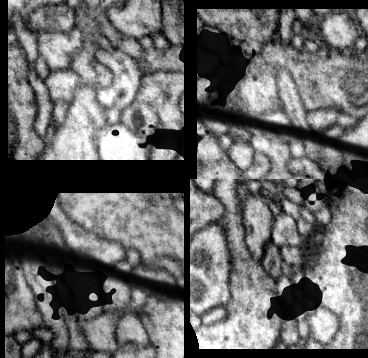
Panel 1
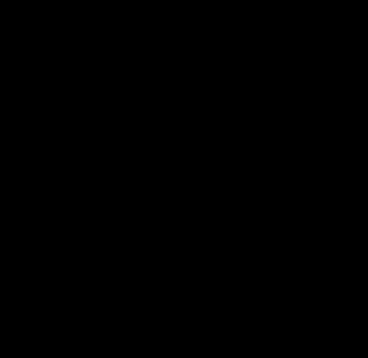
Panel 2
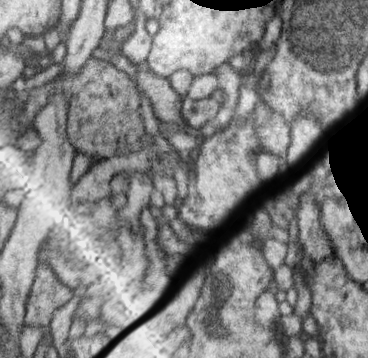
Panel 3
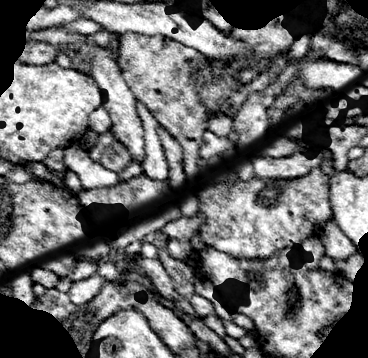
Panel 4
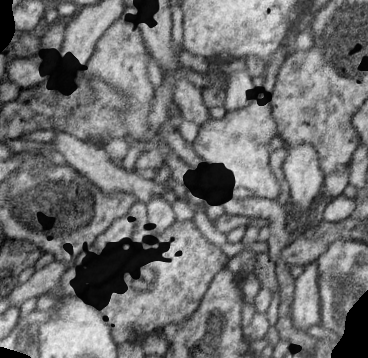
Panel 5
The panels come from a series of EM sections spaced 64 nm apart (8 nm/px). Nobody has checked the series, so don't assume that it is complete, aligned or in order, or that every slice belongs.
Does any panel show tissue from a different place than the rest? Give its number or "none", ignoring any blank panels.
none

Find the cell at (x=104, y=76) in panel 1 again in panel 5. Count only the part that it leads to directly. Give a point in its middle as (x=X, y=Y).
(x=162, y=283)

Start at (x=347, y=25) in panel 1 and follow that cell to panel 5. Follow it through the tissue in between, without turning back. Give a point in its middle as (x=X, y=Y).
(x=27, y=15)

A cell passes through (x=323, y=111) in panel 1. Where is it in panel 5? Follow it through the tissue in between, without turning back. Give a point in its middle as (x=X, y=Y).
(x=24, y=73)

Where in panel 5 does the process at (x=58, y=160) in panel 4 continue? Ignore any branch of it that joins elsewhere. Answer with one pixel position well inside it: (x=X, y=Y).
(x=255, y=67)

